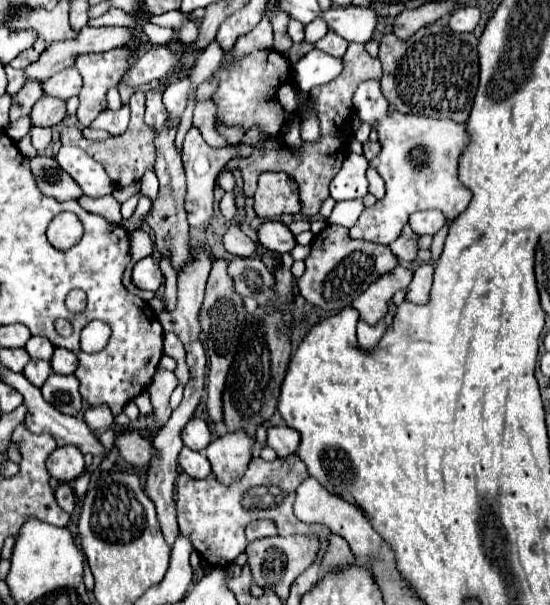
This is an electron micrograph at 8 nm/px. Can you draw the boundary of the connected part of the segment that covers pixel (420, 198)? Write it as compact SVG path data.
M364 81L358 85L354 97L356 115L368 125L378 123L378 141L382 145L380 153L368 161L386 183L386 195L376 201L370 209L364 209L354 227L350 227L352 239L366 239L382 245L390 245L398 237L409 216L424 209L442 211L448 221L460 215L472 193L460 185L458 179L458 157L466 147L466 125L454 123L450 119L430 119L420 115L406 115L394 111L388 115L388 103L380 93L378 81Z

